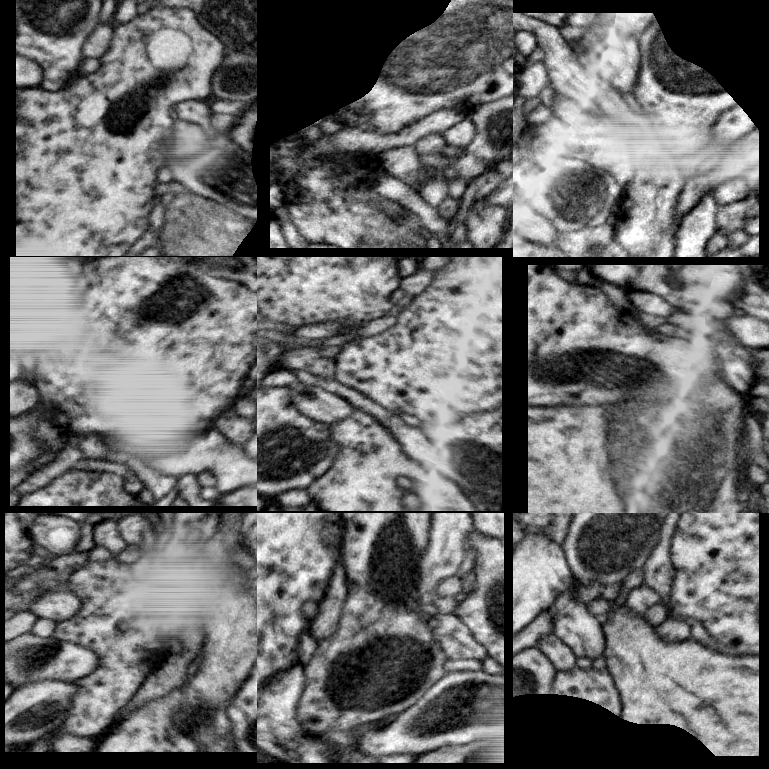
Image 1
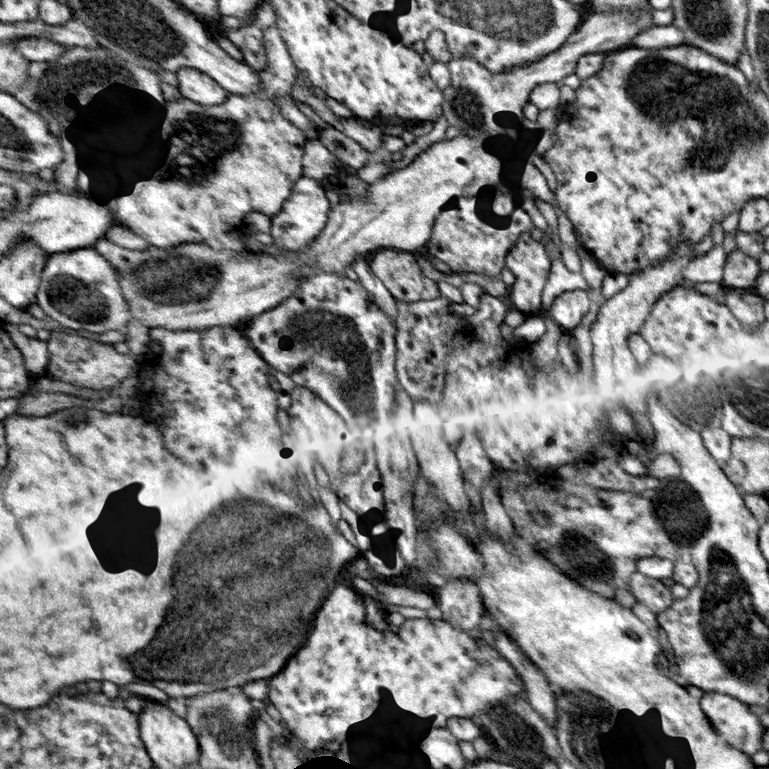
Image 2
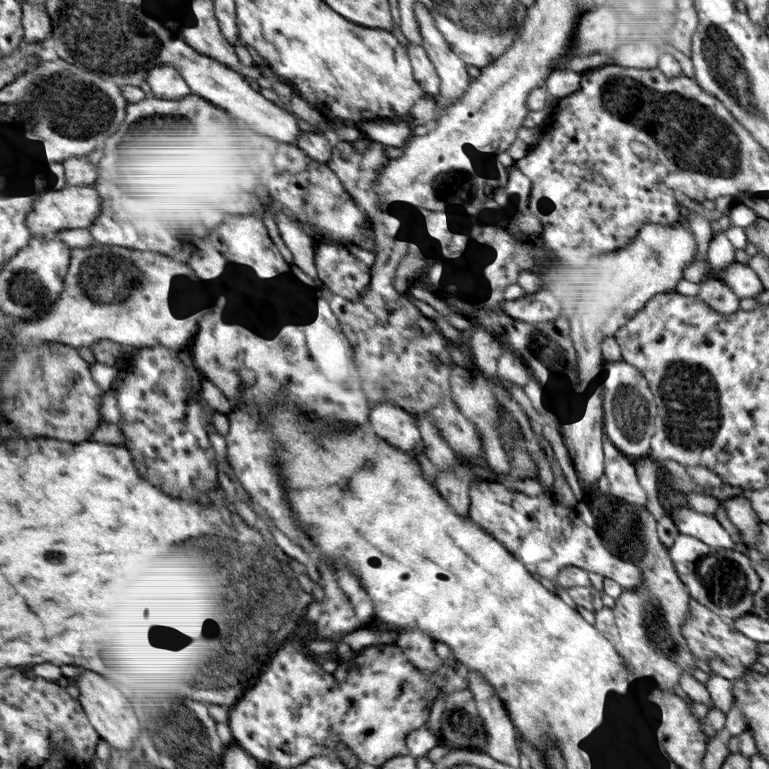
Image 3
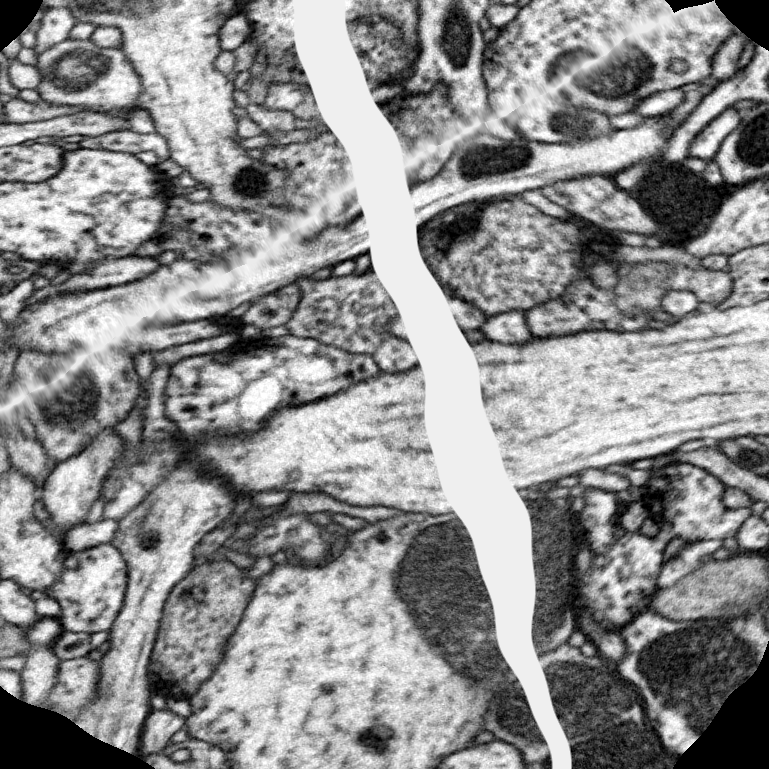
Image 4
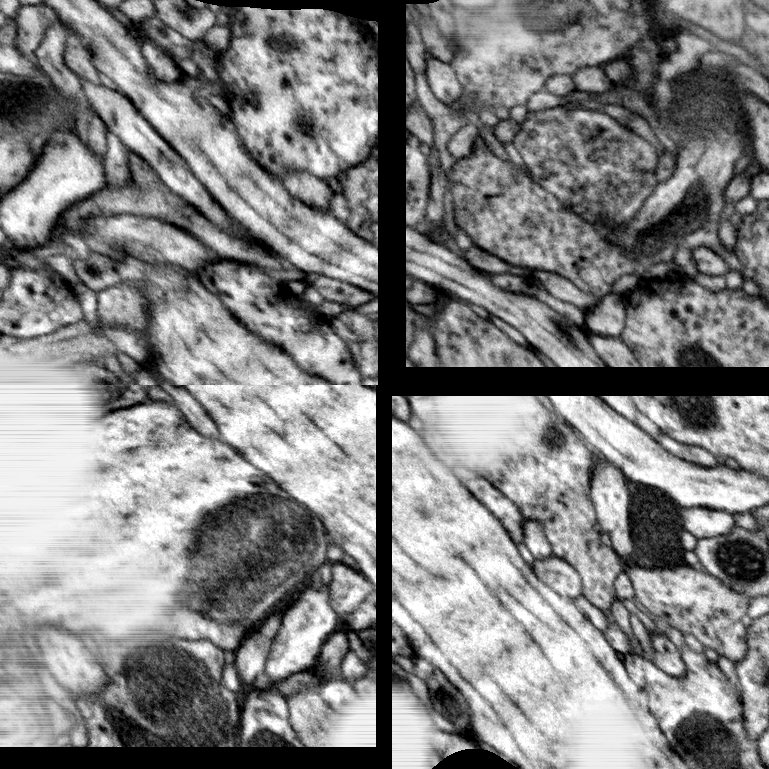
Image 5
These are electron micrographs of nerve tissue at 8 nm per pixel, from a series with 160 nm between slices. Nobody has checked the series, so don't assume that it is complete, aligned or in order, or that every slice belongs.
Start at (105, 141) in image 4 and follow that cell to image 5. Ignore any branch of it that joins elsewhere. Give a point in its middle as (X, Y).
(440, 77)

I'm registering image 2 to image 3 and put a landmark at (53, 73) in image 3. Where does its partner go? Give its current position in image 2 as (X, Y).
(71, 49)

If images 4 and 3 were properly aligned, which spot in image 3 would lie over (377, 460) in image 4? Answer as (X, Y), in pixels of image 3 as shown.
(291, 453)

